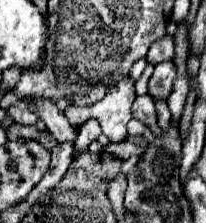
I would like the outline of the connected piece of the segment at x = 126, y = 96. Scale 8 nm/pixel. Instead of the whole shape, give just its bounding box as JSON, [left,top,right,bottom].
[64,75,136,143]

